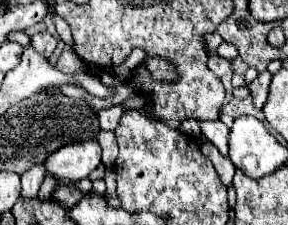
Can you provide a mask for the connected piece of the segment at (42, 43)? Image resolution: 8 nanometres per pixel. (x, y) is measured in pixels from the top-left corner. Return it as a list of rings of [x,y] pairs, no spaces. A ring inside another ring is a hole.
[[[36,33],[32,37],[32,47],[42,55],[42,57],[50,57],[56,49],[56,39],[50,33]]]

